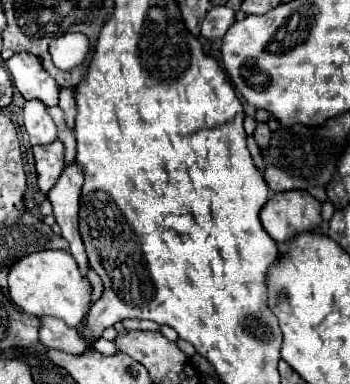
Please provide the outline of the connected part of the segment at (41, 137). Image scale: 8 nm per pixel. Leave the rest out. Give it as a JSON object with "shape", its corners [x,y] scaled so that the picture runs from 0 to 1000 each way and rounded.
{"shape":[[[77,260],[66,276],[66,323],[89,375],[134,375],[163,359],[157,323],[134,297],[134,276],[111,260]]]}

